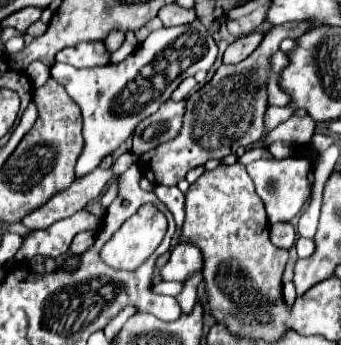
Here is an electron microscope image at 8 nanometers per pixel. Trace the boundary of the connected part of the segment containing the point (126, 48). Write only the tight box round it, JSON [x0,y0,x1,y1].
[112,32,136,64]

